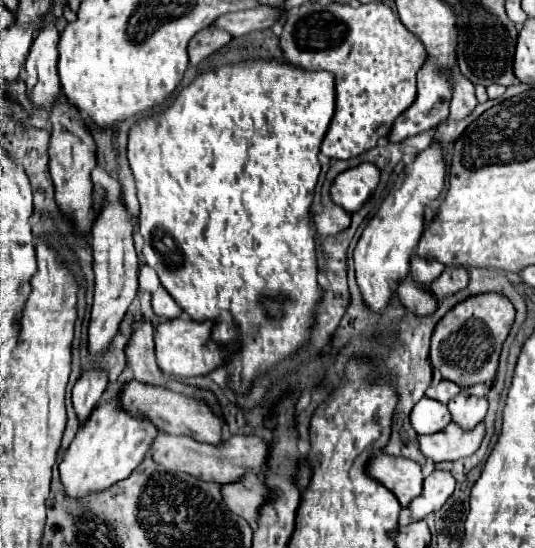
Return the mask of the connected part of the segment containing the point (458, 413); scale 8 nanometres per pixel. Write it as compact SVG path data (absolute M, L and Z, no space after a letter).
M465 389L455 395L449 403L447 403L449 411L451 411L451 417L457 425L461 425L463 429L469 429L469 427L475 427L479 421L483 421L485 413L487 413L487 399L485 397L475 397L475 395L469 395Z

